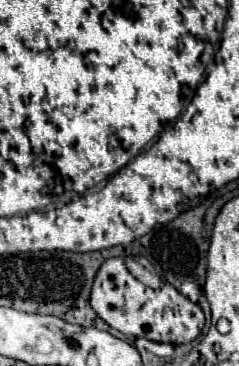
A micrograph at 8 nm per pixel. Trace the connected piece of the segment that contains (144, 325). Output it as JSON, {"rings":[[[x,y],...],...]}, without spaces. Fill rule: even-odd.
{"rings":[[[110,257],[98,269],[90,291],[90,305],[100,319],[126,337],[146,337],[160,343],[190,343],[204,327],[204,311],[198,303],[192,303],[168,281],[162,287],[152,289],[140,283],[126,267],[126,257]]]}

